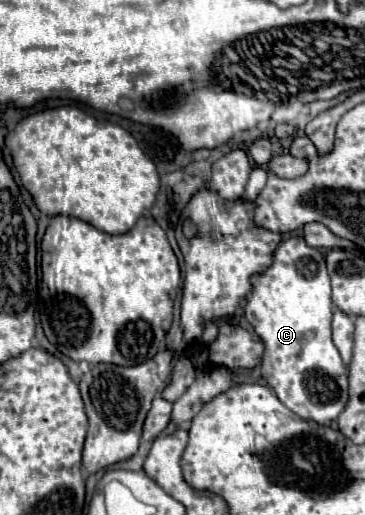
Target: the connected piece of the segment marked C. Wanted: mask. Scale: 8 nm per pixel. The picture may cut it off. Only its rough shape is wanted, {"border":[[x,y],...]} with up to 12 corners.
{"border":[[302,236],[252,276],[262,378],[326,426],[348,404],[324,256]]}

